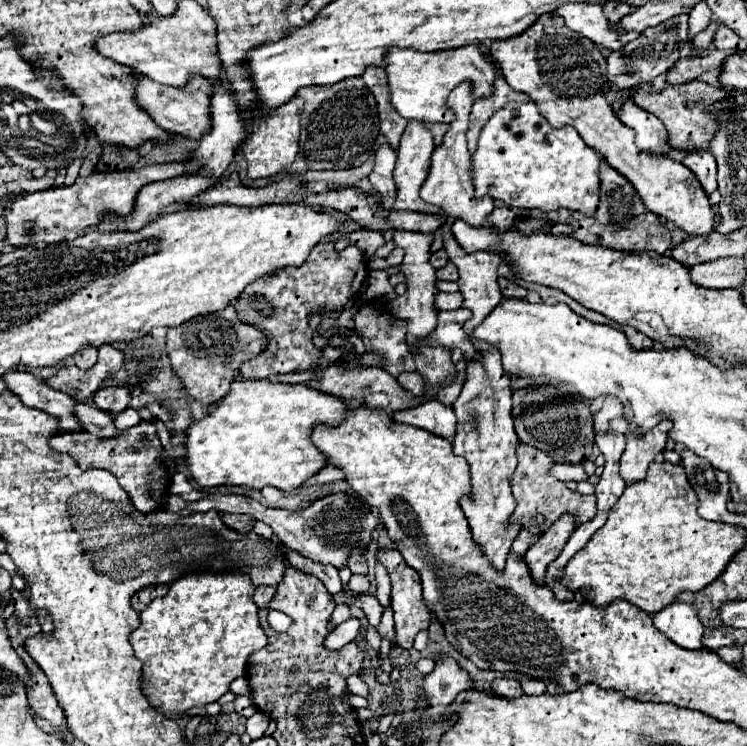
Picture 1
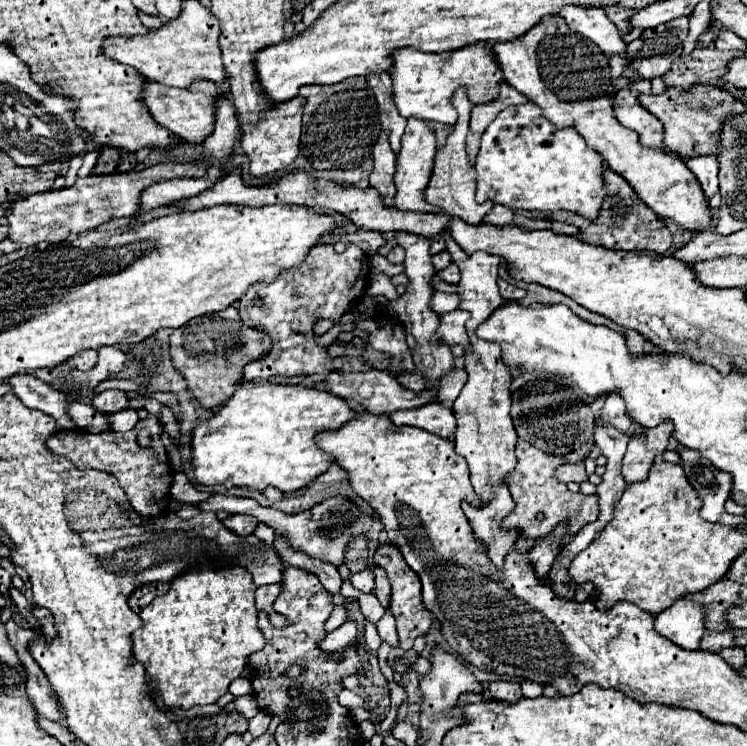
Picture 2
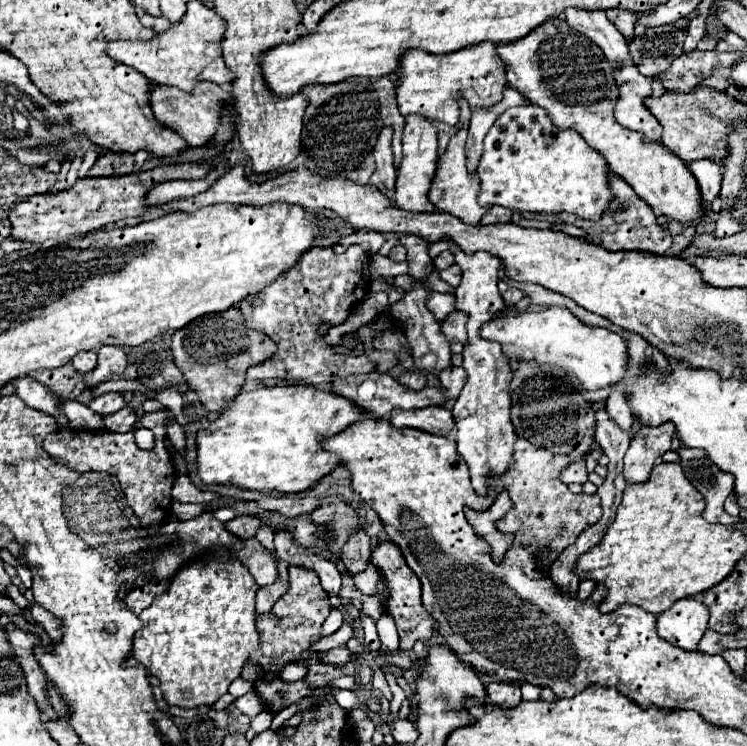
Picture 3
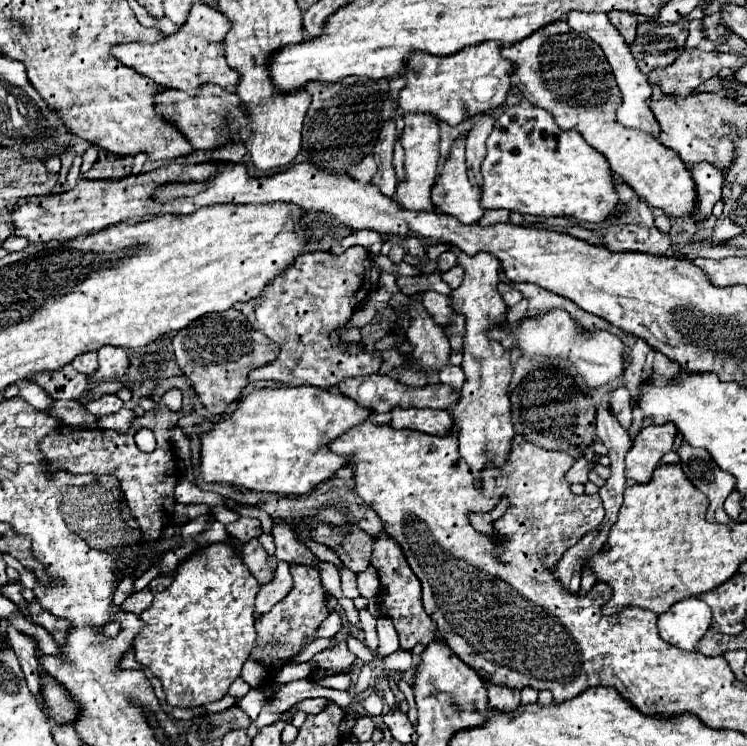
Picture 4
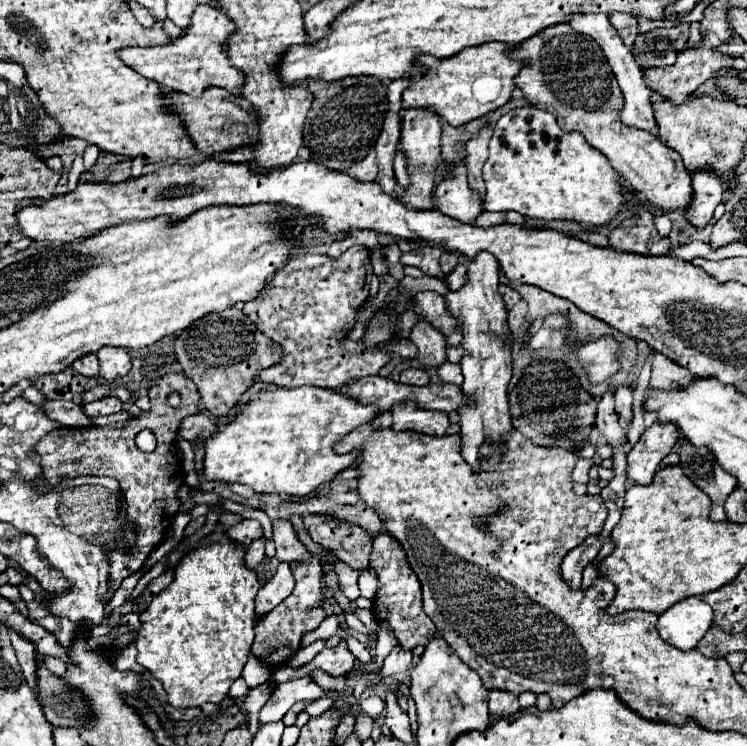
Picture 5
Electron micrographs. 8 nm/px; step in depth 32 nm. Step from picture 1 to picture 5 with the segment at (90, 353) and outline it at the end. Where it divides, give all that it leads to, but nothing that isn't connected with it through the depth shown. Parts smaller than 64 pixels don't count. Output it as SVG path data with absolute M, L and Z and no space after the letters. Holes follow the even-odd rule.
M96 354L82 356L80 360L76 360L76 364L72 364L72 368L74 368L78 374L88 376L88 378L98 376L98 372L100 372L100 366L98 366L98 358L96 358Z

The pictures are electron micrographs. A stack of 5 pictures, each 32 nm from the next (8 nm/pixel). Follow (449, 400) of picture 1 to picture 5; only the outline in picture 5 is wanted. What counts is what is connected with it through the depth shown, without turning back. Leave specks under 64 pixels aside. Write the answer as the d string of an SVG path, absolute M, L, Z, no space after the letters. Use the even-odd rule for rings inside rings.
M448 362L438 366L438 376L442 382L452 382L456 386L462 386L462 378L464 378L460 366L458 364L448 364Z

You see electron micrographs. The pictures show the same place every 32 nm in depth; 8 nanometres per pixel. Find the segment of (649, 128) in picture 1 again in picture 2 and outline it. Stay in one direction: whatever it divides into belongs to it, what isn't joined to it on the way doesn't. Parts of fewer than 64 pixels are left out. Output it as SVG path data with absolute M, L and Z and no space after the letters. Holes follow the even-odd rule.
M624 68L622 78L632 80L632 84L618 90L614 100L614 116L616 120L640 134L640 144L644 146L662 146L664 144L664 128L644 106L640 106L638 96L650 94L650 82L644 80L634 68Z

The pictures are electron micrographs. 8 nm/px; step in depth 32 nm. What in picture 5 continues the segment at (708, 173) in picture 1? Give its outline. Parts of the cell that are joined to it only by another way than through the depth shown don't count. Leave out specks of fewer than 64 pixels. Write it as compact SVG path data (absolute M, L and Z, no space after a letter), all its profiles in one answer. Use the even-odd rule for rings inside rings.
M700 172L700 176L692 176L692 190L694 196L684 216L692 226L704 228L710 222L716 206L724 202L724 186L720 180L716 180L716 176Z

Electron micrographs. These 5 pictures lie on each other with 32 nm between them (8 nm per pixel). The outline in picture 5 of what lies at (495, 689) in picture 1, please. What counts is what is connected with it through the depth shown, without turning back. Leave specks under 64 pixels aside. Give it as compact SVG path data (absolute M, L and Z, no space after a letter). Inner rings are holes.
M490 692L490 714L494 720L508 718L518 710L518 696L512 696L510 692Z

